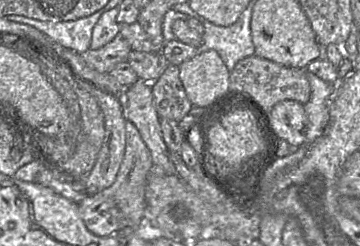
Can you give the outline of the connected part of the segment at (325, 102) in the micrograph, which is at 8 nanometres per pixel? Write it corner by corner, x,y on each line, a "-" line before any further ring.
307,70
306,75
311,86
311,97
304,104
309,123
306,132
306,142
303,145
310,145
323,134
328,125
335,84
327,83

